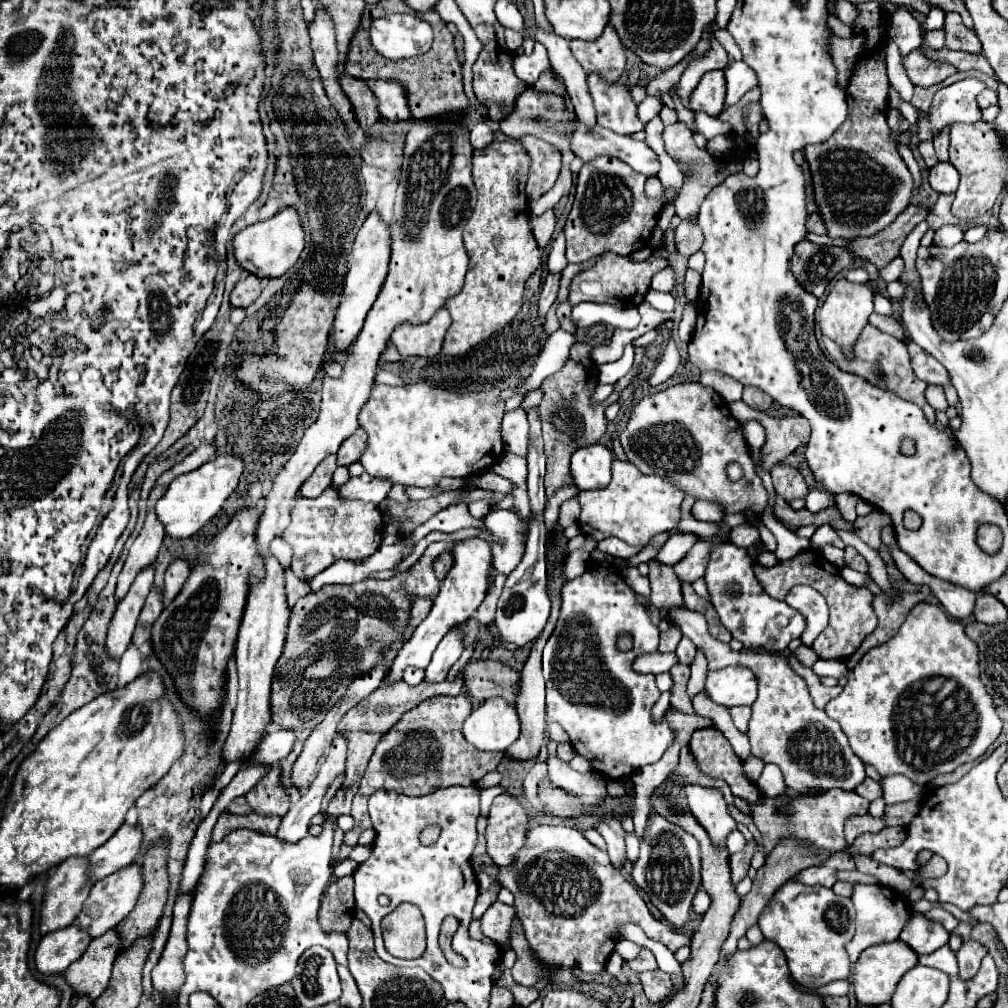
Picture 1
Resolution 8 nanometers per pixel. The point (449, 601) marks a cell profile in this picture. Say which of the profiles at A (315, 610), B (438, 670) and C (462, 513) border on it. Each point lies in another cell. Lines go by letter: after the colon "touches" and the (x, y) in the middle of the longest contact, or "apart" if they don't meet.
A: touches (438, 590)
B: touches (439, 643)
C: touches (483, 540)

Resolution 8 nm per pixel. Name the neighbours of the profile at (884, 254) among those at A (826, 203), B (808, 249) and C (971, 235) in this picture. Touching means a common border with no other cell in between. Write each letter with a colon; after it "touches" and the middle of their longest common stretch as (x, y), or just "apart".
A: touches (883, 229)
B: touches (851, 252)
C: apart

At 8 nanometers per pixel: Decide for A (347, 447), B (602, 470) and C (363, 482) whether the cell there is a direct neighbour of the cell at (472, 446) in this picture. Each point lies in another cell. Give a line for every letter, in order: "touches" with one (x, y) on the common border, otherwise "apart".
A: touches (365, 441)
B: apart
C: touches (378, 478)

